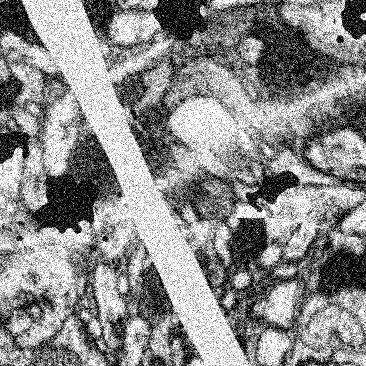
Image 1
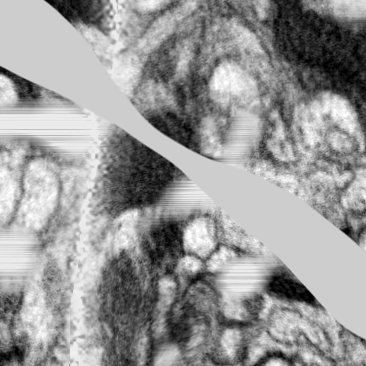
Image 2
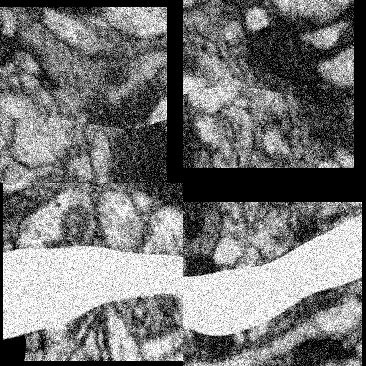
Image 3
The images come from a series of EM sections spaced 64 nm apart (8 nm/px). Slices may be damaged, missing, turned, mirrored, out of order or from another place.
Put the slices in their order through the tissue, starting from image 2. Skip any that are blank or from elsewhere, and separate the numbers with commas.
2, 1, 3

